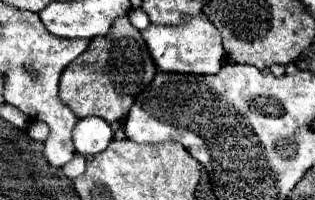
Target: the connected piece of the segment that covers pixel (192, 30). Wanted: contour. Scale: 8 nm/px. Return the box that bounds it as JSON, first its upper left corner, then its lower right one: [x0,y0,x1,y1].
[142,16,224,74]

